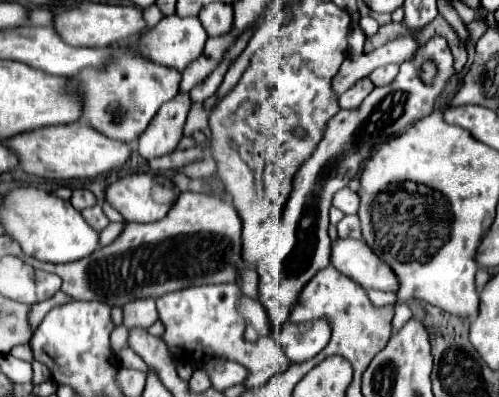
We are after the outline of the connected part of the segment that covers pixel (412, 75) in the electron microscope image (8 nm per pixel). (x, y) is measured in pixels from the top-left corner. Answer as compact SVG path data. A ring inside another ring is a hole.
M440 35L432 37L428 43L420 45L414 53L414 59L404 61L400 65L400 73L396 75L396 79L390 85L384 87L374 87L374 91L362 101L360 107L356 109L340 109L334 117L330 117L330 121L326 123L326 133L322 135L322 141L318 143L318 149L314 149L314 153L298 167L298 173L294 175L292 181L292 191L290 191L290 201L286 201L284 211L282 211L282 221L280 221L280 235L282 235L282 243L280 243L280 267L276 275L266 275L262 273L264 269L258 269L260 275L260 303L268 309L268 315L272 319L272 325L276 331L280 331L280 327L288 321L290 309L296 303L296 297L300 293L300 289L324 267L330 265L330 235L328 235L328 209L332 203L332 197L336 191L348 187L348 183L358 177L362 165L366 159L370 159L370 153L374 153L376 145L390 141L390 137L398 137L398 133L402 133L410 123L426 117L432 111L434 99L438 93L442 93L448 77L454 73L454 57L450 53L450 47L446 43L446 39ZM426 61L432 61L436 65L436 77L430 85L426 85L420 77L422 65Z

